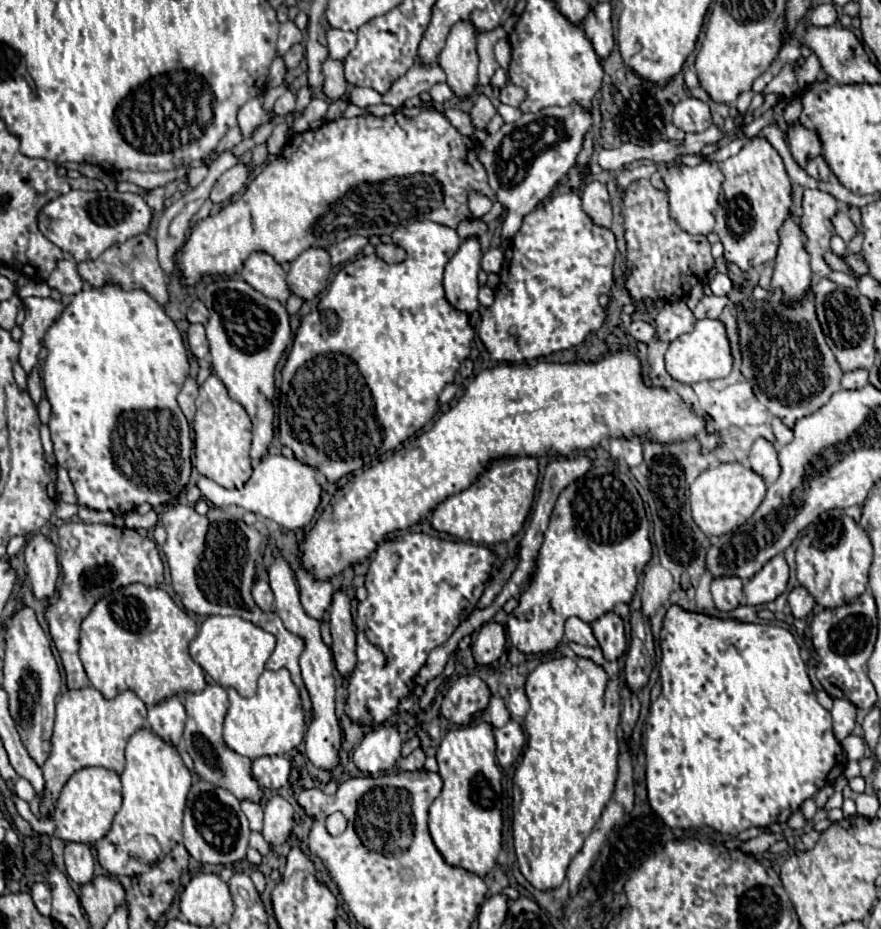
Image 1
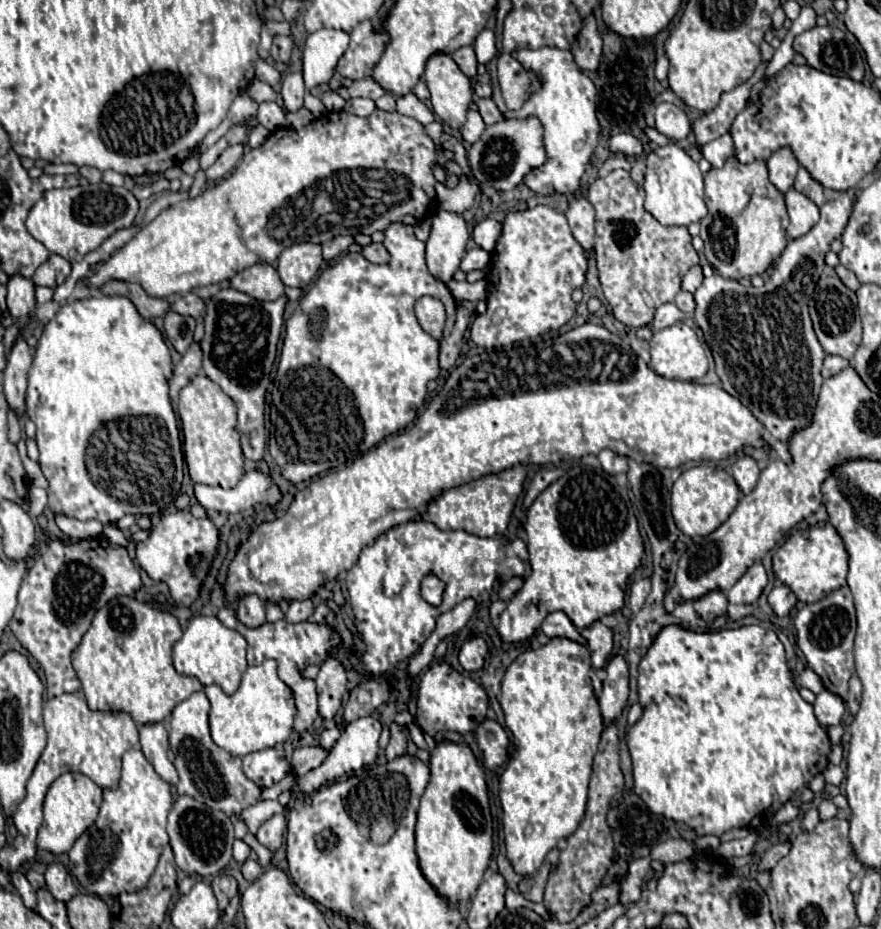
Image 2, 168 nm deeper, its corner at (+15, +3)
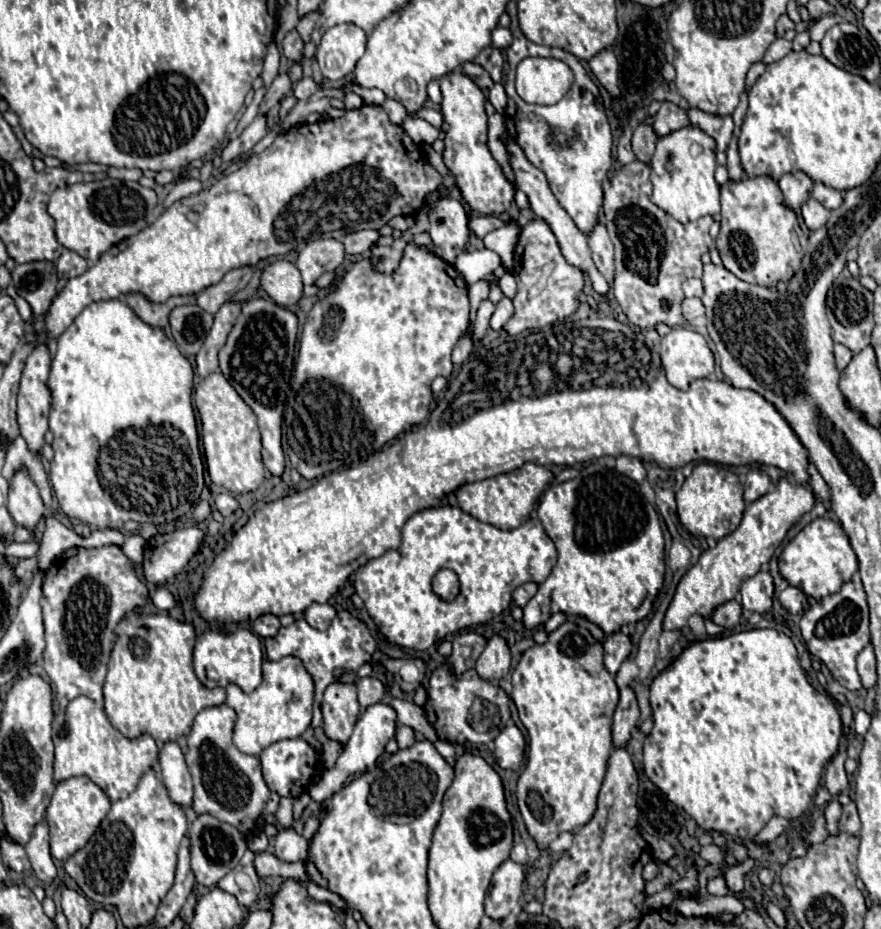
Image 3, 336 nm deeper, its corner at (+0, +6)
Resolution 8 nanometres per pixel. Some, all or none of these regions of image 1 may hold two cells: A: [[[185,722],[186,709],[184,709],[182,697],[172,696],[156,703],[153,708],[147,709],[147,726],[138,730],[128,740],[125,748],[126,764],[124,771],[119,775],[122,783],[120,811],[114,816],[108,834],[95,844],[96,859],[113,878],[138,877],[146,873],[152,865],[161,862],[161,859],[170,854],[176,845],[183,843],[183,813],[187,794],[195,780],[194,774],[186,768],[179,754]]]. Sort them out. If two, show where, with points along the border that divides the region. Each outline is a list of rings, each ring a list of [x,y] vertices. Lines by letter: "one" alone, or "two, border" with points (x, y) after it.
A: two, border (147, 726), (158, 736), (179, 748)

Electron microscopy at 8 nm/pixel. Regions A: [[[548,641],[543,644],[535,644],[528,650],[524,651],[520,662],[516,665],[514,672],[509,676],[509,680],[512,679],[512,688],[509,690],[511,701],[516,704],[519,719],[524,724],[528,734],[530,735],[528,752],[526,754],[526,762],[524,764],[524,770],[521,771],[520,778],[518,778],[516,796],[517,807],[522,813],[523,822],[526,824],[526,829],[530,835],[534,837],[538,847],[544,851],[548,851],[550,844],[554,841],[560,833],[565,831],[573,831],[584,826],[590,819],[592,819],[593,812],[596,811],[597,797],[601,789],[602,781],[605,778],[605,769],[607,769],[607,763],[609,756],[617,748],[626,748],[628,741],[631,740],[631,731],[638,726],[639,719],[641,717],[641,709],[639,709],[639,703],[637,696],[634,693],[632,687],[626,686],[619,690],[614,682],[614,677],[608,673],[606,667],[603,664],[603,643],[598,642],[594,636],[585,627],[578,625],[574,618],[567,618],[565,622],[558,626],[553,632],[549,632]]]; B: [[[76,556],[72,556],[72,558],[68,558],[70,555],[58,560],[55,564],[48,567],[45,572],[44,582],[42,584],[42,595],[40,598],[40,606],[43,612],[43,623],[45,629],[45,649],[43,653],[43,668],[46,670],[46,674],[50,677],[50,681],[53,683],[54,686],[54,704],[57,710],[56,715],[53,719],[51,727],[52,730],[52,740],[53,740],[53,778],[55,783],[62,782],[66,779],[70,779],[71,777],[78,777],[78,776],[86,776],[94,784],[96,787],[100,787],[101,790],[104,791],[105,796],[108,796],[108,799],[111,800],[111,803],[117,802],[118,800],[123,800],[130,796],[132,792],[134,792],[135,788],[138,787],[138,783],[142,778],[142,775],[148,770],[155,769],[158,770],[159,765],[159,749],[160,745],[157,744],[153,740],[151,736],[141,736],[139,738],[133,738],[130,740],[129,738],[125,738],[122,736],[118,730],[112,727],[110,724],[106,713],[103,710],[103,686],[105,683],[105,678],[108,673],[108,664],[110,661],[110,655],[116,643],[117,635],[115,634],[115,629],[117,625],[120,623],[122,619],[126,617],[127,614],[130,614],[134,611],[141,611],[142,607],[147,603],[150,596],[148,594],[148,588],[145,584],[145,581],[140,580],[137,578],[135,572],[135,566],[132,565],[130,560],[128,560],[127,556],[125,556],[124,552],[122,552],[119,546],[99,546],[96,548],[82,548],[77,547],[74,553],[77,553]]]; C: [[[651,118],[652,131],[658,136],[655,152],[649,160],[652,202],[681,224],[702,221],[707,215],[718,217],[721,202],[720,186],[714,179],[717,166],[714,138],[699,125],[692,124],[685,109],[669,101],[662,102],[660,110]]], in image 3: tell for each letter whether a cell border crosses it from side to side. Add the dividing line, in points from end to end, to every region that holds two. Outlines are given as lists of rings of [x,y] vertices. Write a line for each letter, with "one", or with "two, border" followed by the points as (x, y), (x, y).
A: two, border (619, 690), (618, 700), (610, 725), (611, 742), (614, 748)
B: two, border (102, 708), (86, 695), (80, 695), (73, 699), (62, 712), (57, 712)
C: two, border (690, 123), (674, 129), (658, 137)

